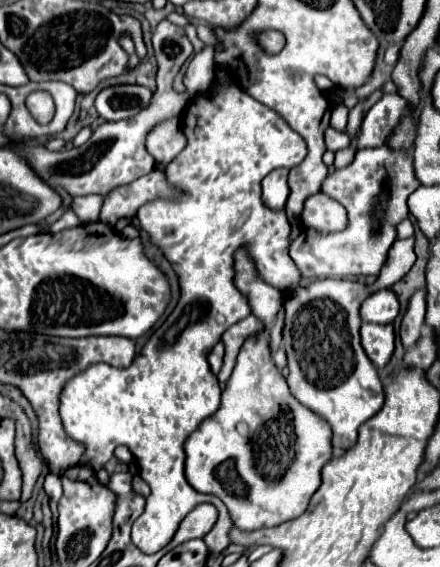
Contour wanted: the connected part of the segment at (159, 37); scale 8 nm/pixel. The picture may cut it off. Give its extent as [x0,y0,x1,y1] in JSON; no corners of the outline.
[26,20,194,196]

